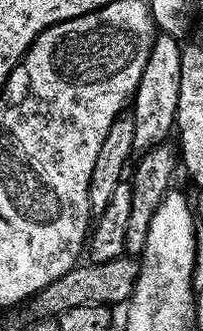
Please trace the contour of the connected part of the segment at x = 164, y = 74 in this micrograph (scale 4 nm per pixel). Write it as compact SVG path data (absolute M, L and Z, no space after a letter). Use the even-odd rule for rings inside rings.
M157 34L150 48L148 62L137 84L132 98L130 116L133 119L135 134L133 147L135 152L143 153L153 146L165 144L173 134L177 124L180 93L181 42L165 34ZM134 105L134 107L133 107ZM170 135L170 137L169 137Z

